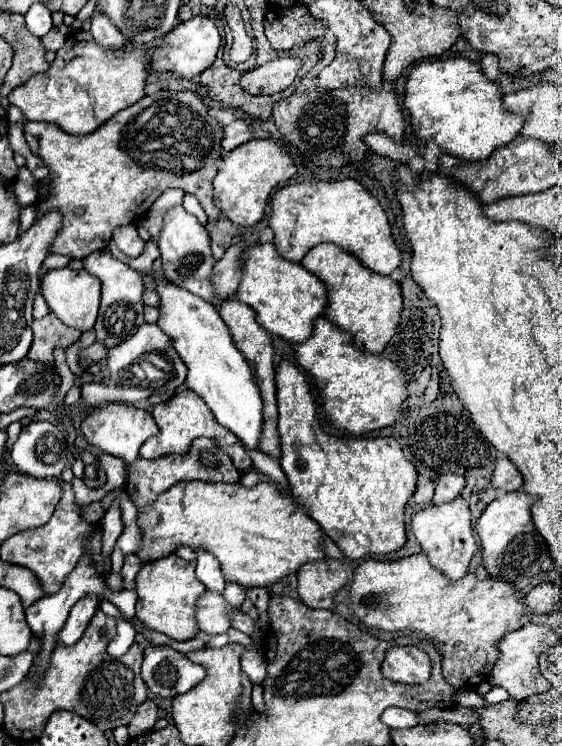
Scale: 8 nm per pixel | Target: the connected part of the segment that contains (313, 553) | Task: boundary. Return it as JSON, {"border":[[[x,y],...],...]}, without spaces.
{"border":[[[178,482],[162,496],[158,496],[152,504],[138,510],[136,516],[138,528],[142,532],[142,544],[136,552],[140,562],[150,562],[174,554],[178,546],[188,546],[192,550],[210,552],[222,568],[226,582],[236,582],[244,588],[254,586],[270,586],[282,580],[288,574],[294,574],[300,564],[310,560],[320,560],[322,554],[322,530],[308,516],[308,512],[294,502],[294,498],[282,496],[276,486],[268,482],[260,482],[254,488],[246,488],[240,482],[224,484],[224,482]]]}

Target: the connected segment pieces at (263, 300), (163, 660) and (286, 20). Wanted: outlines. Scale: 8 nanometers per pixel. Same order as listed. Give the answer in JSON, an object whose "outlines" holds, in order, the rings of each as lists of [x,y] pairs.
{"outlines":[[[[256,244],[244,250],[242,280],[234,296],[256,312],[256,320],[264,330],[288,342],[308,340],[314,318],[324,314],[326,308],[324,284],[314,274],[308,274],[298,262],[280,258],[272,244]]],[[[146,646],[142,660],[142,678],[146,686],[160,698],[174,698],[192,690],[206,670],[190,662],[184,654],[170,646]]],[[[302,4],[272,8],[264,18],[264,28],[272,50],[276,52],[288,52],[294,46],[304,46],[306,42],[316,40],[326,46],[326,58],[320,58],[318,62],[322,66],[328,66],[334,60],[334,34],[326,32],[326,26],[318,24],[318,20],[312,20],[308,8]]]]}

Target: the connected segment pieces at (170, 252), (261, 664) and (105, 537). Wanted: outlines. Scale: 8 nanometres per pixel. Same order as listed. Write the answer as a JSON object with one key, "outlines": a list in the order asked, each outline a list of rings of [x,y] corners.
{"outlines":[[[[174,206],[166,210],[164,224],[158,236],[158,250],[162,256],[162,268],[170,282],[174,282],[180,288],[186,288],[188,292],[212,300],[212,284],[210,284],[210,272],[214,268],[214,258],[210,252],[210,236],[206,228],[196,220],[196,216],[188,214],[184,206]]],[[[244,648],[242,670],[252,682],[262,682],[266,678],[266,660],[256,648]]],[[[114,498],[110,504],[110,510],[106,512],[102,520],[102,556],[110,560],[114,544],[118,536],[122,534],[122,520],[120,520],[120,500]]]]}

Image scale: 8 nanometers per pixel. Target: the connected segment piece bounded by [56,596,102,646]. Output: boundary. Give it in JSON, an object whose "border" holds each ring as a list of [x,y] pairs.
{"border":[[[86,596],[82,600],[78,600],[78,604],[74,604],[74,608],[70,610],[70,616],[68,616],[66,624],[58,632],[56,642],[72,646],[76,640],[80,640],[88,622],[90,622],[90,618],[94,616],[100,600],[102,598],[98,598],[98,596]]]}

